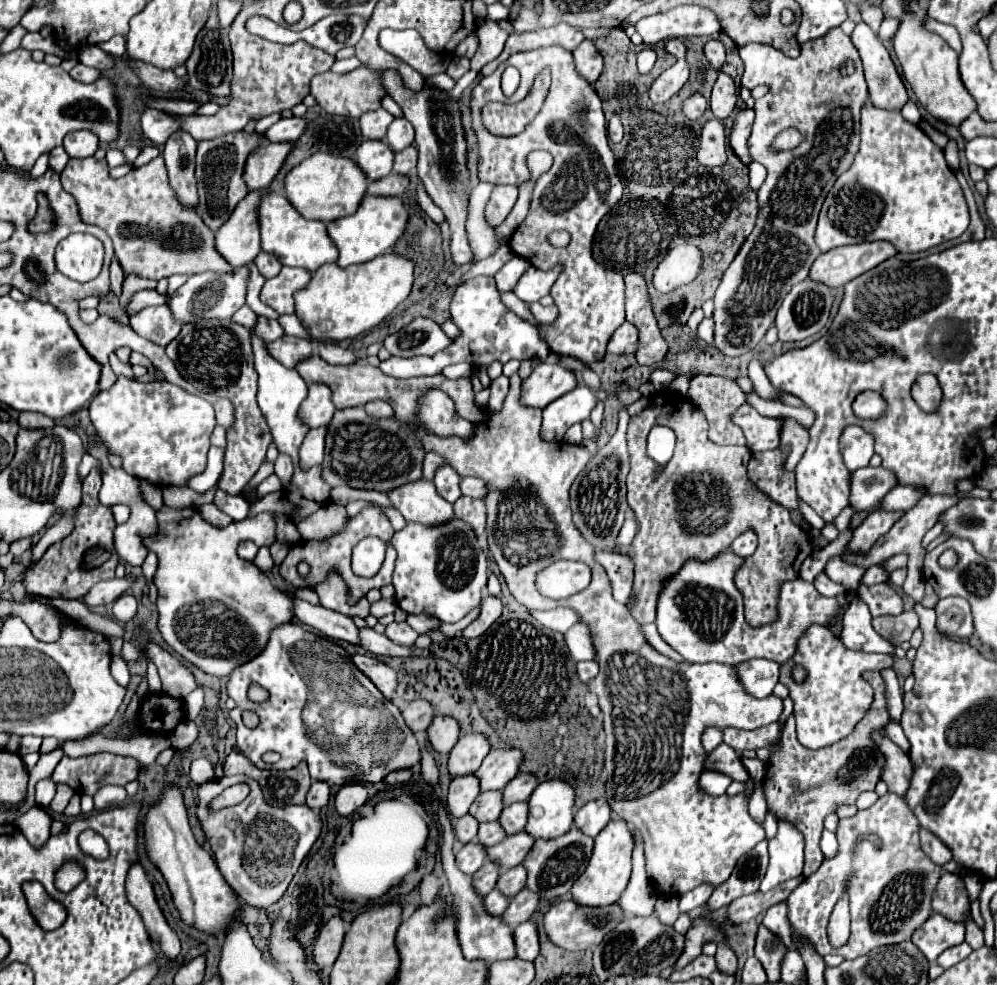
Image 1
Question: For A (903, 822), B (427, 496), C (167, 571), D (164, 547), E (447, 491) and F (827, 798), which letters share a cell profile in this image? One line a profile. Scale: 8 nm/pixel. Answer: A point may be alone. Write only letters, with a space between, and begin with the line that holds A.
A
B
C D
E
F

